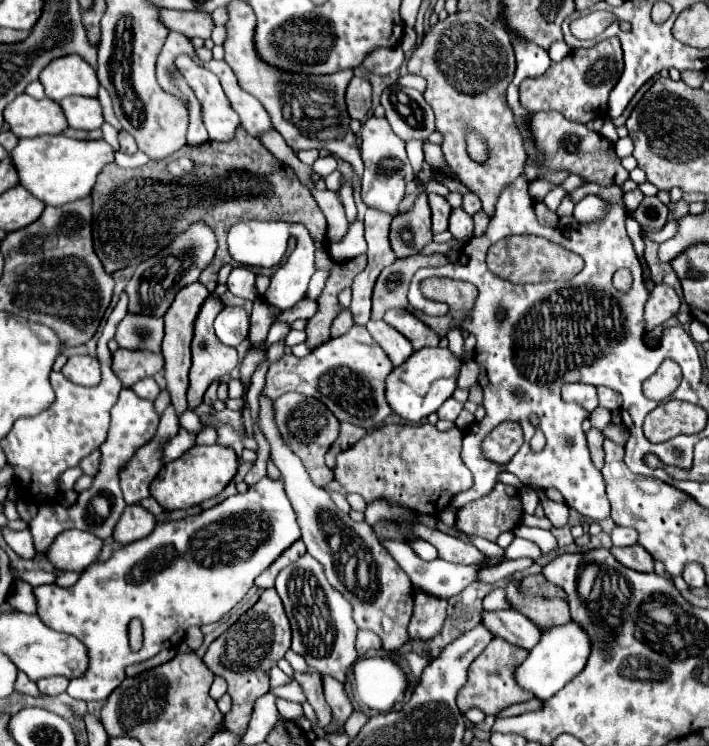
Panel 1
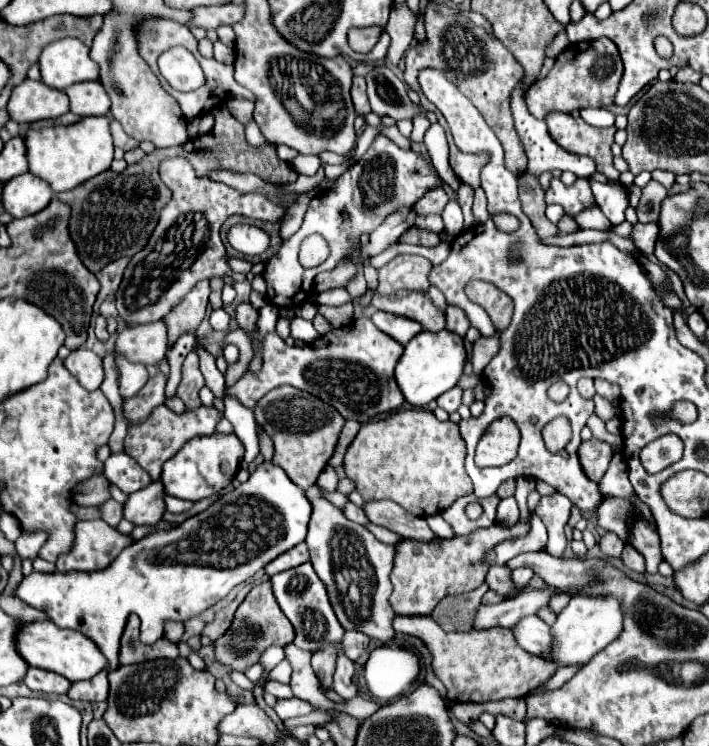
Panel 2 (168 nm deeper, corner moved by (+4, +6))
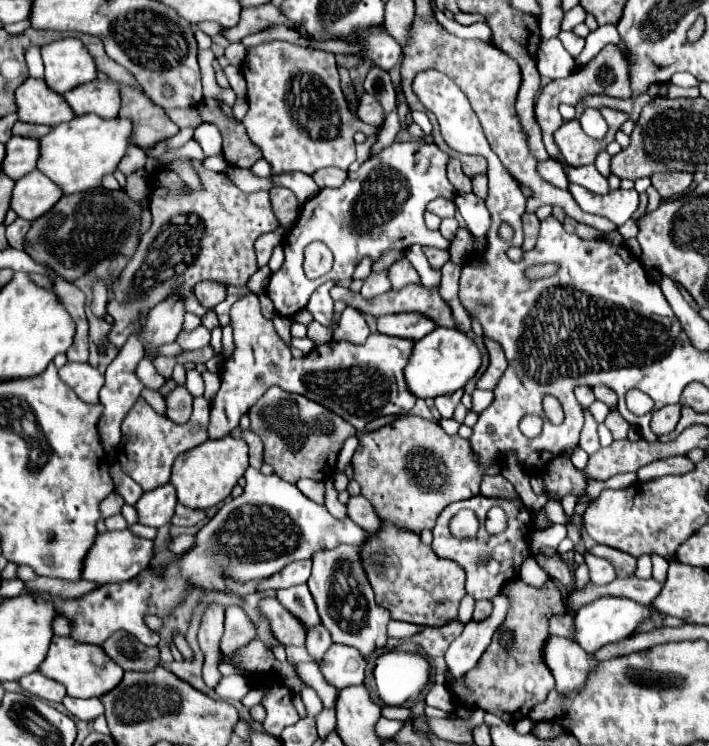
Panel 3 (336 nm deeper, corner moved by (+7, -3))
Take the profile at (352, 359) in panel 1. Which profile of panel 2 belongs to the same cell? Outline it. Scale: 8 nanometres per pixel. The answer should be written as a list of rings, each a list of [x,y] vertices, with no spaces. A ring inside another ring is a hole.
[[[252,304],[236,306],[236,322],[250,338],[252,348],[258,350],[262,356],[262,368],[258,372],[246,372],[236,384],[226,386],[224,390],[226,396],[236,398],[246,408],[254,408],[266,392],[282,384],[290,384],[298,390],[310,392],[334,406],[346,420],[356,420],[362,424],[376,414],[398,410],[406,402],[394,380],[394,366],[400,360],[404,346],[378,330],[370,318],[356,318],[350,326],[330,330],[328,334],[316,338],[316,342],[302,348],[288,346],[276,334],[276,330],[266,334],[262,344],[256,344],[254,332],[258,310]]]

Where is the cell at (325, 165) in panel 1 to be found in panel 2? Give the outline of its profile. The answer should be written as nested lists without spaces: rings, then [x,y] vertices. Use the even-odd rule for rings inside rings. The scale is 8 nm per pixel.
[[[296,156],[294,160],[288,162],[288,166],[292,170],[296,170],[296,174],[304,174],[304,176],[314,176],[318,172],[318,168],[322,166],[318,156]]]

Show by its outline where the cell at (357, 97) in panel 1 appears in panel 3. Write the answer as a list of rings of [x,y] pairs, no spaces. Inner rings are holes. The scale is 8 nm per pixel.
[[[363,93],[363,95],[359,97],[357,115],[359,115],[361,121],[365,121],[365,123],[369,123],[369,125],[375,125],[375,127],[379,127],[379,125],[383,123],[383,119],[381,119],[381,105],[379,105],[379,103],[373,99],[373,95],[369,95],[369,93]]]

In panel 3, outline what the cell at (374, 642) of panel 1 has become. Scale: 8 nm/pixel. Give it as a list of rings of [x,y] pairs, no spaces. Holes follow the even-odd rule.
[[[335,643],[325,653],[325,663],[321,665],[321,673],[333,687],[341,689],[349,685],[361,685],[365,675],[365,665],[367,665],[365,657],[355,647]]]

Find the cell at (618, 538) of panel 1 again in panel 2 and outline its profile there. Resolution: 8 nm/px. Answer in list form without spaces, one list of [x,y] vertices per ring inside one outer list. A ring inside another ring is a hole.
[[[610,532],[600,538],[600,550],[606,558],[620,558],[620,554],[624,550],[624,544],[626,542],[622,542],[616,534],[610,534]]]

